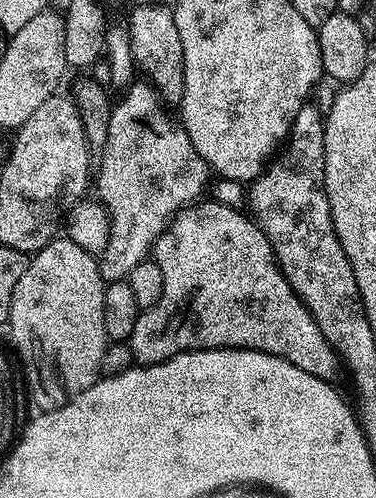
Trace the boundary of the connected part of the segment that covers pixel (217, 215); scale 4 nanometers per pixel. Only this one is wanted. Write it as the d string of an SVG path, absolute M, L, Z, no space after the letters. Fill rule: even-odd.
M196 201L181 211L177 211L171 219L166 231L155 240L153 246L153 258L155 264L161 269L165 277L165 289L161 289L161 301L149 309L140 310L137 317L137 325L133 325L133 333L129 340L131 352L135 358L135 363L146 365L149 363L163 363L166 359L171 359L183 351L208 351L209 349L241 349L242 351L260 351L276 355L282 359L287 359L289 365L297 365L297 369L305 369L305 373L313 373L313 377L318 379L334 380L334 375L341 371L341 360L336 355L335 350L325 341L321 329L317 329L317 323L309 313L309 309L300 301L299 295L289 285L289 281L284 277L283 270L279 268L275 261L275 253L271 249L263 230L255 223L250 214L244 213L238 207L221 205L214 201Z

